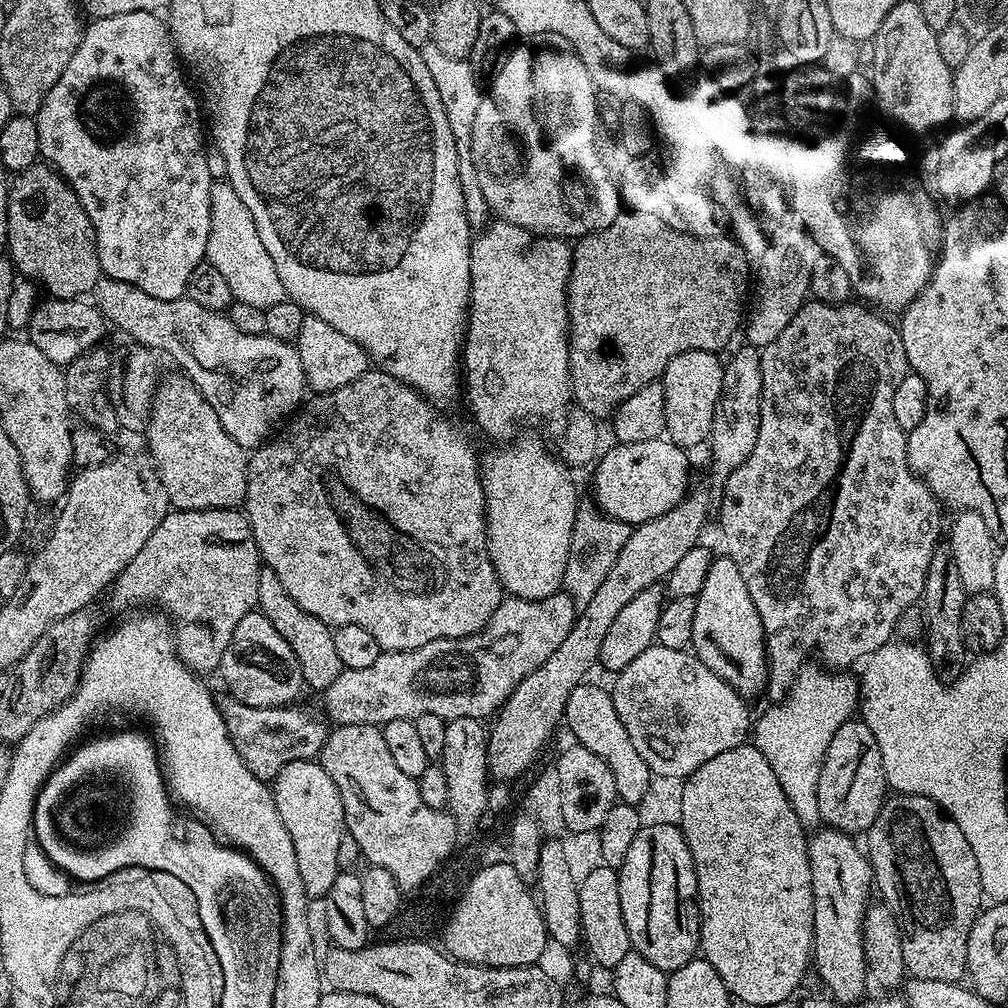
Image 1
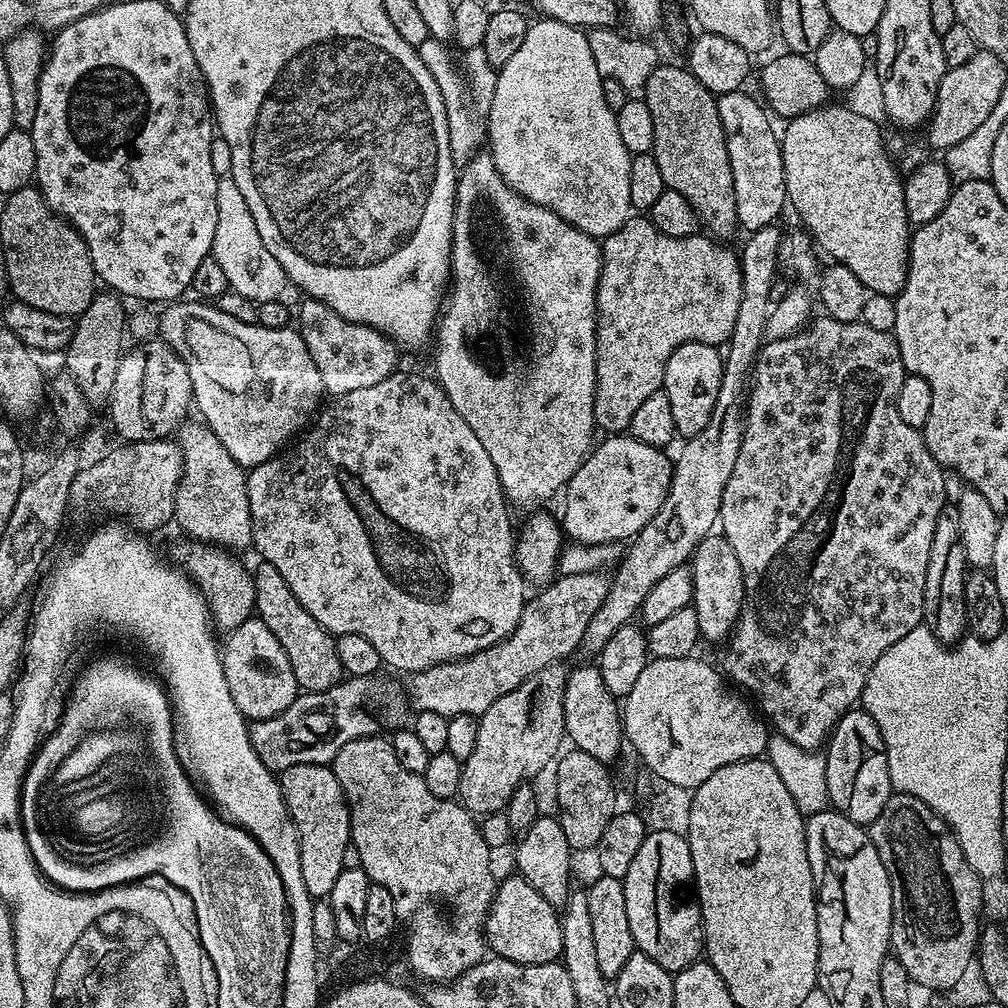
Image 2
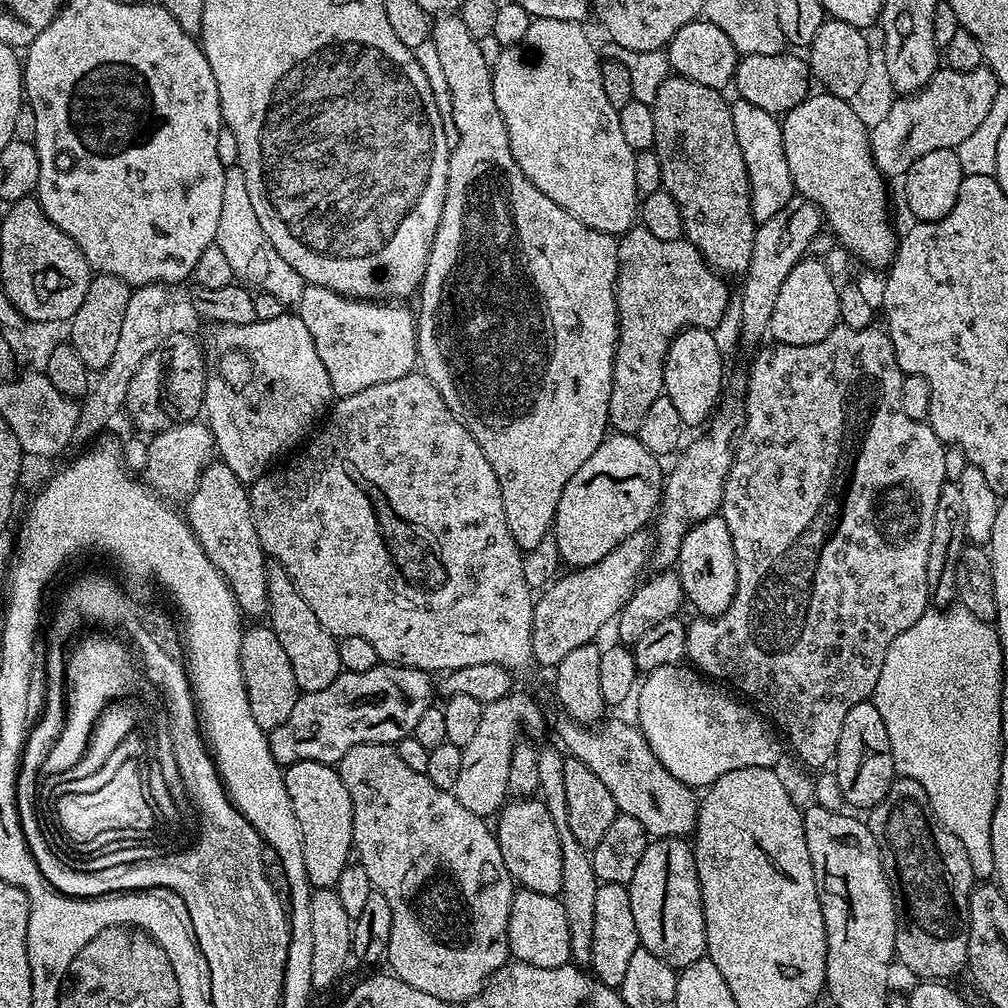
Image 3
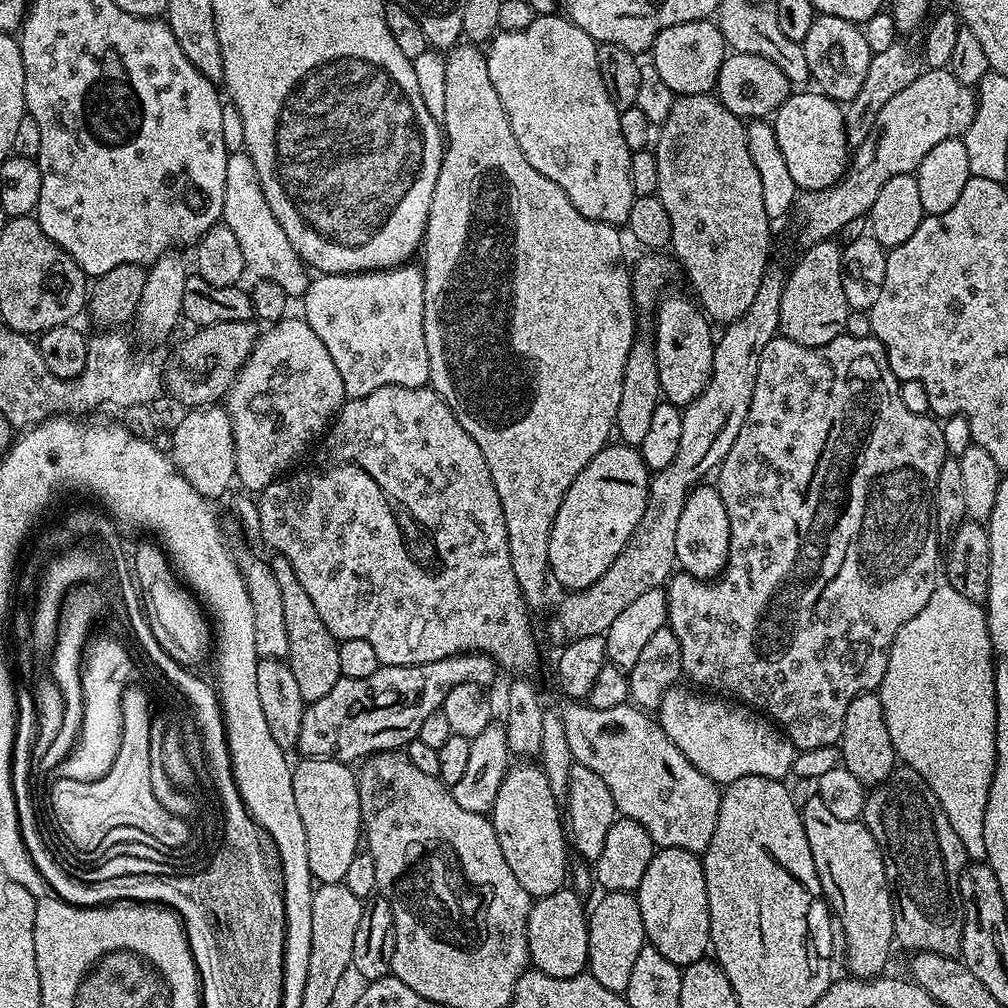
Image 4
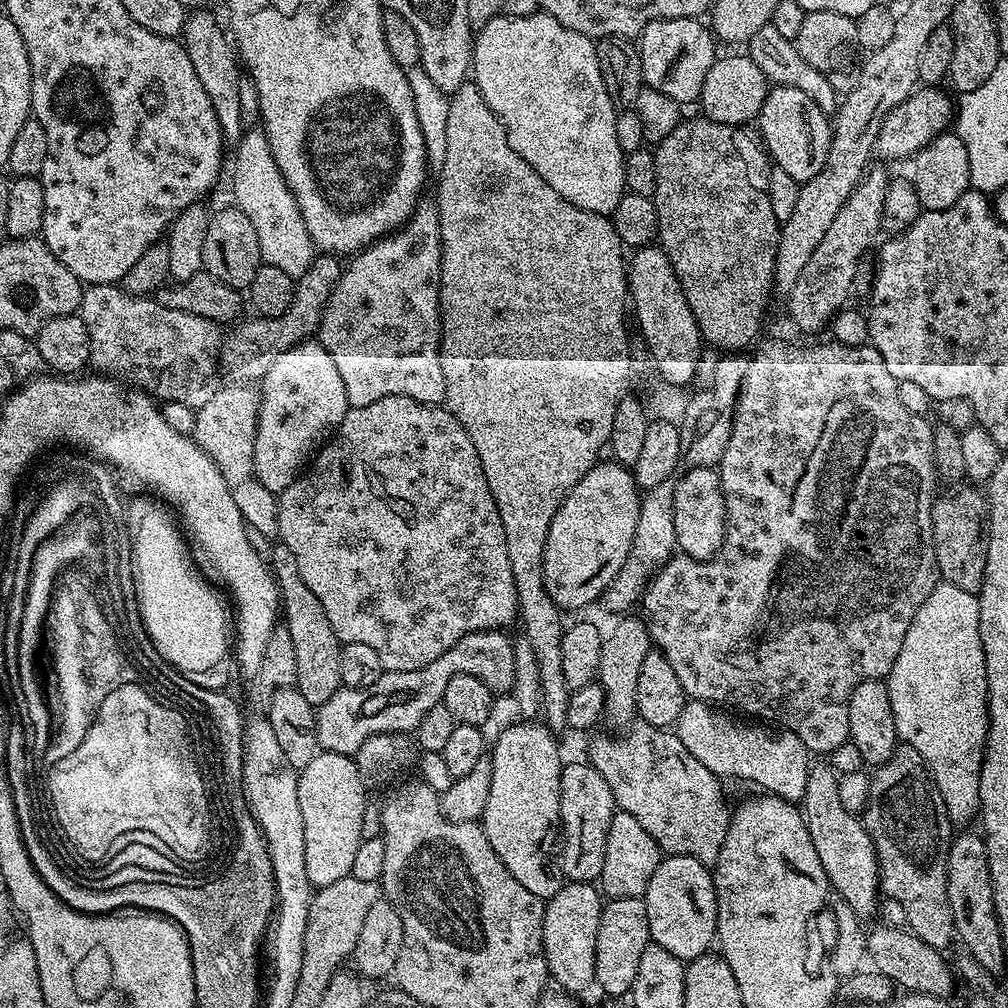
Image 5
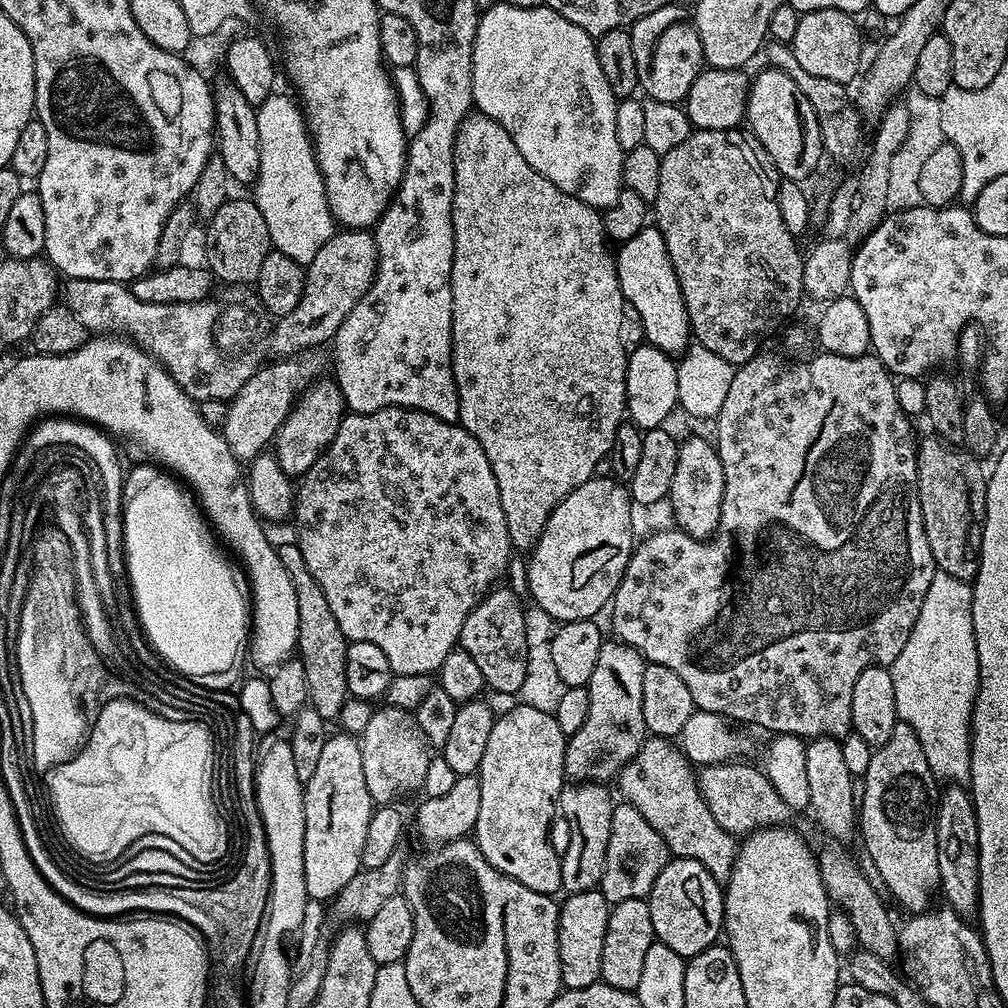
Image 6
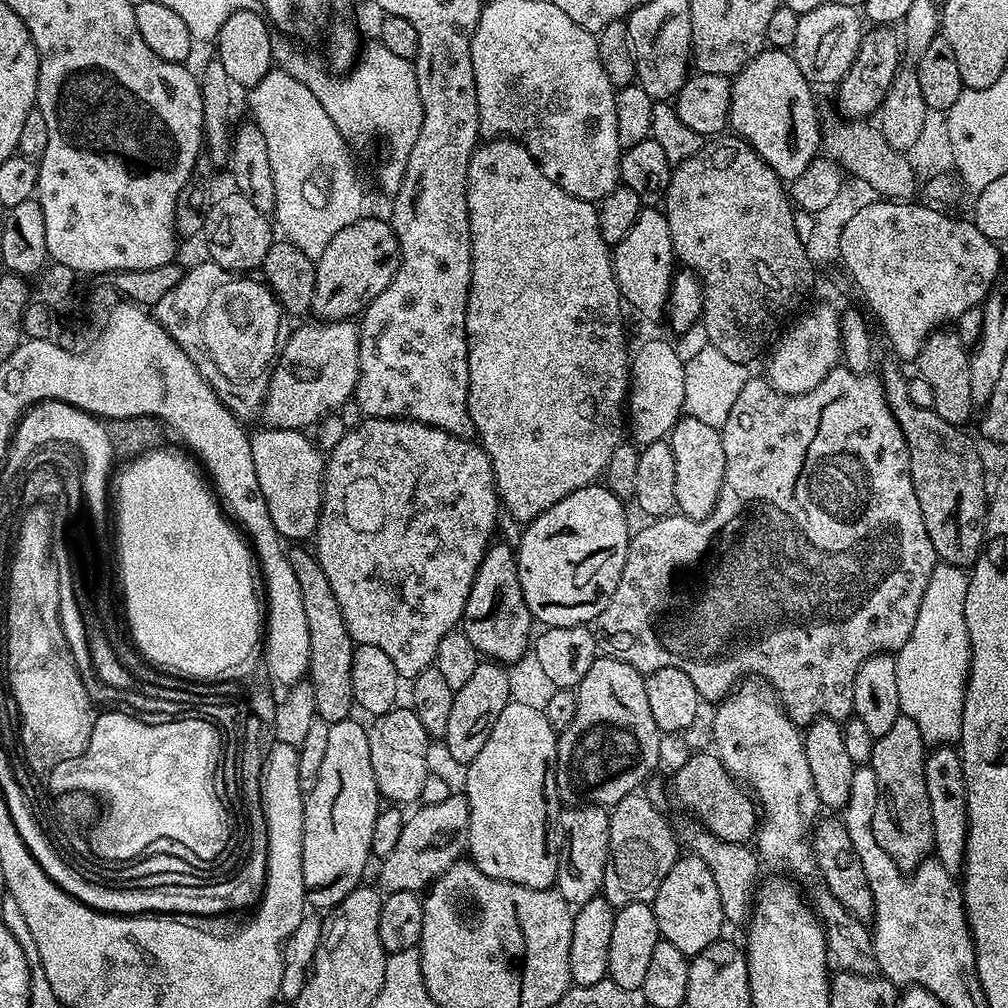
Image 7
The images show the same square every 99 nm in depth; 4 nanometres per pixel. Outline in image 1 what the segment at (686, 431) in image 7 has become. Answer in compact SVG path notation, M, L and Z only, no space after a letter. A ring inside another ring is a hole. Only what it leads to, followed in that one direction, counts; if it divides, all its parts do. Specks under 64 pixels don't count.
M727 554L717 555L708 568L702 590L694 599L696 605L691 651L737 692L763 693L768 687L768 647L764 644L762 618L758 618L750 590L746 590L742 570L738 570Z

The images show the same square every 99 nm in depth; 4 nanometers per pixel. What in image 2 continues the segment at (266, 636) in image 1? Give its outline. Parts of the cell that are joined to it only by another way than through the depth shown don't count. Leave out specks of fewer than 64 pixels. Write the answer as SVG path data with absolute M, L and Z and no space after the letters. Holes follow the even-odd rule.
M258 618L248 619L244 622L242 622L242 624L240 626L238 626L236 629L229 631L227 633L226 638L228 638L228 641L226 641L226 642L223 641L223 644L222 644L222 659L224 661L224 673L226 674L226 682L230 686L230 696L232 698L234 698L234 706L238 706L238 710L241 712L241 714L244 715L244 719L249 722L255 722L258 720L265 720L266 718L274 718L278 714L282 714L284 711L286 711L286 709L289 708L289 706L296 701L296 697L298 695L298 689L296 687L296 679L294 678L294 670L290 670L290 658L286 658L286 650L282 650L282 642L278 642L278 638L274 638L274 634L270 634L270 630L266 626L266 622L262 622Z

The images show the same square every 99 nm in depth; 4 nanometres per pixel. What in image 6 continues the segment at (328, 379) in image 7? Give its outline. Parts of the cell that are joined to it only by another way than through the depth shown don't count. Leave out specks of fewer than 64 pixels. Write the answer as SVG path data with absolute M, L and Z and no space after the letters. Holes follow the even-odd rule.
M309 350L300 353L299 356L280 358L272 362L276 364L265 363L245 382L240 393L232 397L227 405L228 413L224 416L222 435L237 460L250 462L267 449L264 448L267 444L269 447L275 441L276 432L282 426L282 422L286 422L286 418L292 415L293 407L302 393L323 370L322 353L320 350Z

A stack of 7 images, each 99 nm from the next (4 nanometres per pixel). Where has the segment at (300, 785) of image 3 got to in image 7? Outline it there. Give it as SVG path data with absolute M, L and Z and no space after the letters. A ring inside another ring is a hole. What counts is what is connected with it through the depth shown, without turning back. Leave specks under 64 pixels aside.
M356 718L329 724L330 735L326 755L322 758L322 770L318 770L318 782L314 790L306 794L304 801L304 845L302 846L302 874L306 900L313 909L331 910L342 903L355 888L361 887L364 867L372 856L374 826L382 809L382 797L375 782L374 769L370 762L368 729Z

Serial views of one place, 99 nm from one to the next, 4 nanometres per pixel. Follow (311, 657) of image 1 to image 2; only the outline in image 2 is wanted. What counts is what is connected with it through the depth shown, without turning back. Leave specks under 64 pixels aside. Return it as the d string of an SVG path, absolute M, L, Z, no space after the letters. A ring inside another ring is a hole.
M263 562L257 563L257 568L251 573L254 582L255 615L282 642L282 650L286 650L286 658L290 658L290 670L294 670L296 687L301 693L321 692L330 690L330 686L339 684L345 675L342 662L338 662L338 650L336 649L336 637L326 631L294 598L290 586L286 586L286 578L274 570L274 566Z

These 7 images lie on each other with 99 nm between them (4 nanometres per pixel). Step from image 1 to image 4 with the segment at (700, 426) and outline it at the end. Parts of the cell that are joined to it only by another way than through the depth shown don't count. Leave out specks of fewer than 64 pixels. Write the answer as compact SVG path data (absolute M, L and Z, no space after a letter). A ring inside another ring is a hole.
M661 295L655 309L656 336L654 347L658 362L658 378L663 399L669 404L687 406L706 390L714 366L713 325L709 317L691 299L684 296Z

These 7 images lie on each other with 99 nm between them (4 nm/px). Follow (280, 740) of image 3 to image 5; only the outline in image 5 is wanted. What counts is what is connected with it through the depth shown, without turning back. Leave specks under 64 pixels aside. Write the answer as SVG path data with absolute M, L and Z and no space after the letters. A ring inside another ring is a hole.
M487 628L481 632L468 632L457 644L450 646L450 650L446 650L446 654L442 654L437 660L426 666L409 672L384 672L382 678L378 678L378 682L374 682L374 686L365 688L341 686L325 704L319 705L315 709L316 727L314 731L321 749L334 754L355 757L362 744L372 735L383 732L415 733L418 722L422 722L423 716L429 710L434 710L434 706L438 706L443 701L446 685L450 682L450 678L463 672L481 680L493 694L511 693L514 686L515 646L513 637L508 637L508 634L507 631L495 628Z

